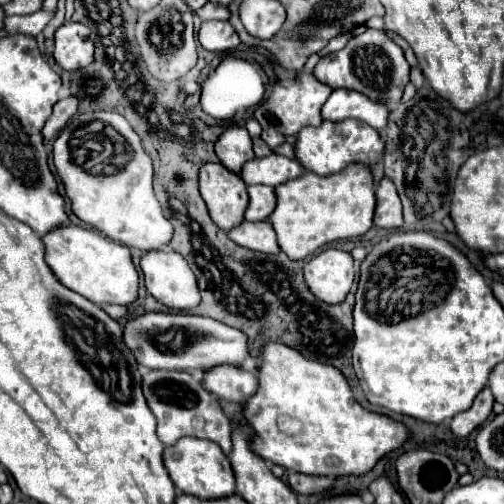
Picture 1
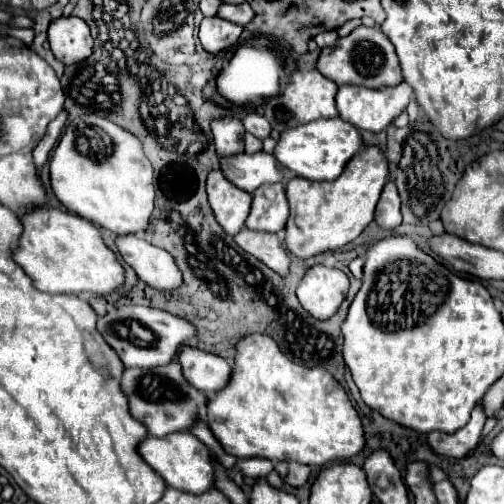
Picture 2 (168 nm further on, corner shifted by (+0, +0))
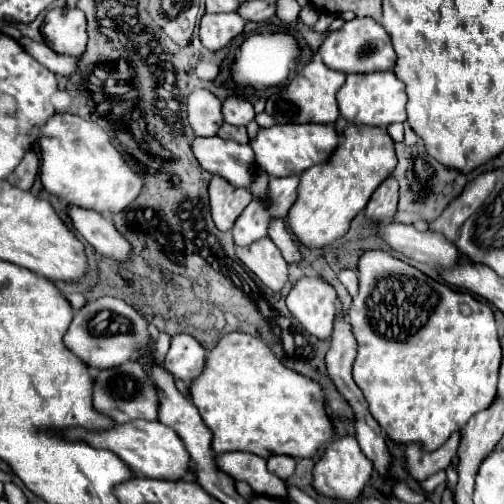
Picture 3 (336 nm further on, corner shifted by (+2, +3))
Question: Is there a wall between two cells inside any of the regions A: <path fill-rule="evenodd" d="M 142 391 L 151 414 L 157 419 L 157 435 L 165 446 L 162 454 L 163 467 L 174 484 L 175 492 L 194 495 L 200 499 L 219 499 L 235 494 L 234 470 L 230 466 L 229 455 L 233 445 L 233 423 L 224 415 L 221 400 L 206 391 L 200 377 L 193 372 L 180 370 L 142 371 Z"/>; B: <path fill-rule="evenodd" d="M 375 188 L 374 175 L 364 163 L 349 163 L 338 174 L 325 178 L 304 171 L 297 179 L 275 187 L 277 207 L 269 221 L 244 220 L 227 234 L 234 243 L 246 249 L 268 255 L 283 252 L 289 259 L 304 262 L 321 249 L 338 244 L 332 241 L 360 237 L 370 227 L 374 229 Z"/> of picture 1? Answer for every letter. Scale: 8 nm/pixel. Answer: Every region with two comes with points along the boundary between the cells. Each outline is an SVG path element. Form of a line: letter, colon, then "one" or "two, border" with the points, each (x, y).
A: two, border (165, 447), (180, 437), (189, 435), (215, 442), (228, 458)
B: two, border (269, 221), (276, 236), (281, 251)

